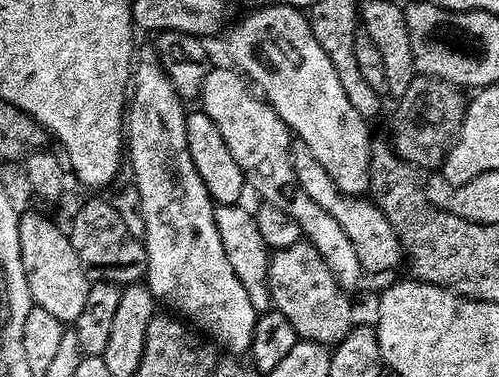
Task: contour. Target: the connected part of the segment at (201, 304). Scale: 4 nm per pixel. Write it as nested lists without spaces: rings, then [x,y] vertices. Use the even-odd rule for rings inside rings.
[[[153,44],[143,49],[141,46],[136,53],[136,64],[132,69],[132,92],[124,114],[124,145],[128,150],[128,169],[130,165],[134,172],[134,185],[138,188],[138,201],[142,204],[142,225],[146,228],[144,284],[150,289],[155,302],[162,304],[163,301],[170,308],[167,310],[185,319],[213,344],[231,355],[246,355],[254,343],[256,314],[244,287],[240,287],[240,279],[236,279],[236,271],[232,271],[228,263],[228,255],[224,255],[224,243],[220,243],[220,231],[216,231],[215,202],[210,200],[196,171],[196,163],[192,163],[192,155],[188,155],[187,110],[182,109],[182,105],[183,98],[179,97],[176,87],[172,87],[172,79],[168,79],[164,71],[157,48]]]

